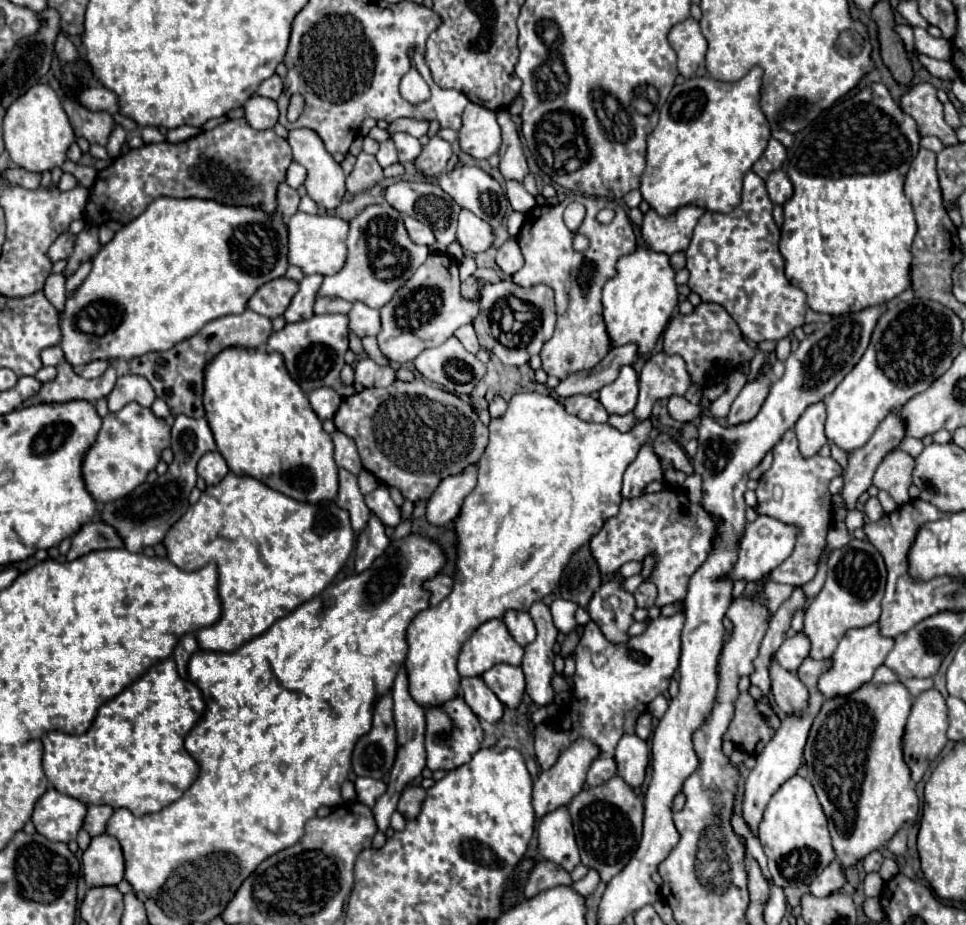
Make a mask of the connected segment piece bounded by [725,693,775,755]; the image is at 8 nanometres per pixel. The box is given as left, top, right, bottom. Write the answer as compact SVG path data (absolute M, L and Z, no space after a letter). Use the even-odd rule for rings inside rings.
M741 693L735 703L735 717L729 723L725 739L733 741L737 749L757 755L771 741L775 729L769 729L769 723L755 709L755 699L749 693Z

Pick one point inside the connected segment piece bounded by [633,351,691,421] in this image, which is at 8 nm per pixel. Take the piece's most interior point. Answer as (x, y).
(664, 375)

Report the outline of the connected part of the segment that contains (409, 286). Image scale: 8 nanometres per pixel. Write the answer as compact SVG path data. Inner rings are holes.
M431 253L413 277L397 289L393 299L381 307L381 333L377 335L381 353L395 363L413 361L429 347L445 343L453 333L473 323L479 313L479 299L465 299L459 289L459 265L443 253Z

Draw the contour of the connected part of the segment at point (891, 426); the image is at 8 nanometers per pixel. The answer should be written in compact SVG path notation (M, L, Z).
M893 411L883 419L873 437L861 449L849 453L849 465L843 471L845 487L841 491L847 509L855 507L859 495L869 489L877 465L903 439L905 439L905 421L901 421L899 411Z

